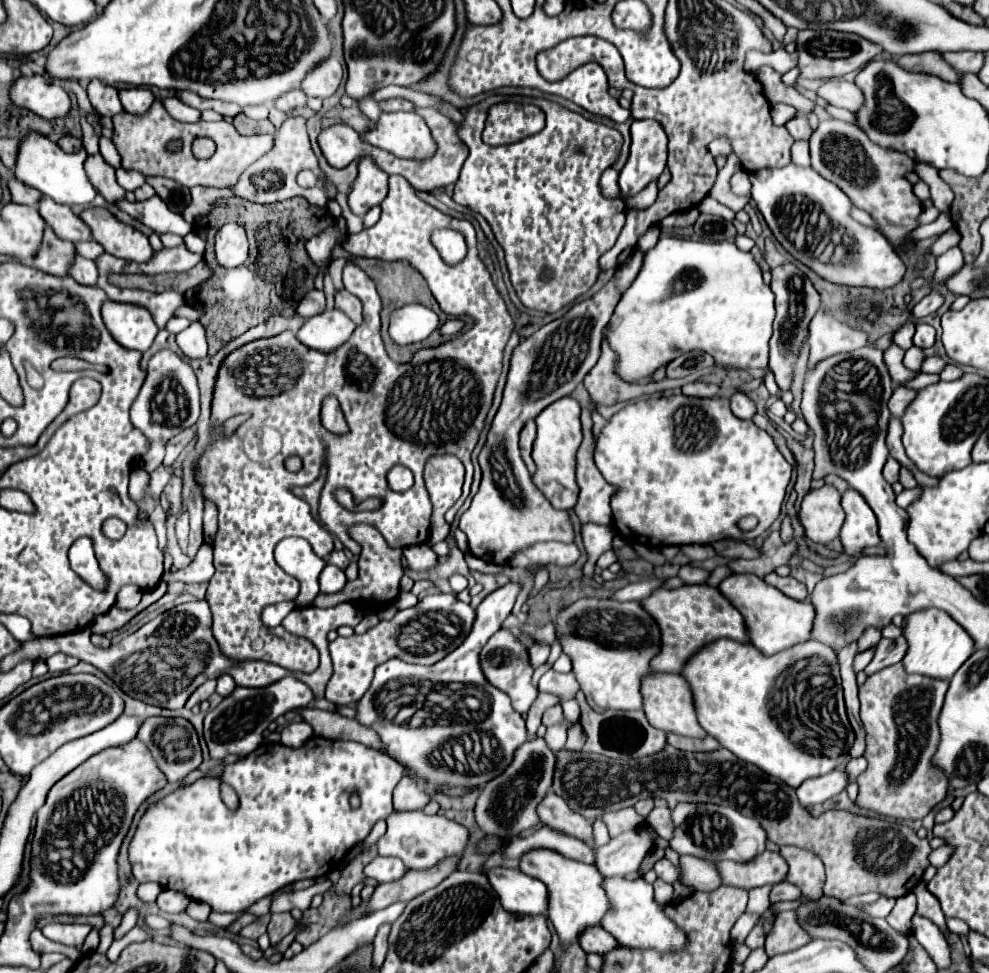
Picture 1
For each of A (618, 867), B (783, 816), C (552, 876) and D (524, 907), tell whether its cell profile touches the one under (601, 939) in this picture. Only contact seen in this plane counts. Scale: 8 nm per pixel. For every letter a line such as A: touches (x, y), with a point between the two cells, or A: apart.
A: apart
B: apart
C: touches (587, 929)
D: apart

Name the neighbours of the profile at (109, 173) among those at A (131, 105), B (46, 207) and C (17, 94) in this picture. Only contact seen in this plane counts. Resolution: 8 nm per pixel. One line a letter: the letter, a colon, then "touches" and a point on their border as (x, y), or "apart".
A: apart
B: apart
C: apart

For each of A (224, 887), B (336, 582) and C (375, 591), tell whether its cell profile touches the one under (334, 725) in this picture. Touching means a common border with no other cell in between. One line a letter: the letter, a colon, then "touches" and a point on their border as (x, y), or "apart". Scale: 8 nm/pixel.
A: touches (347, 740)
B: apart
C: apart

